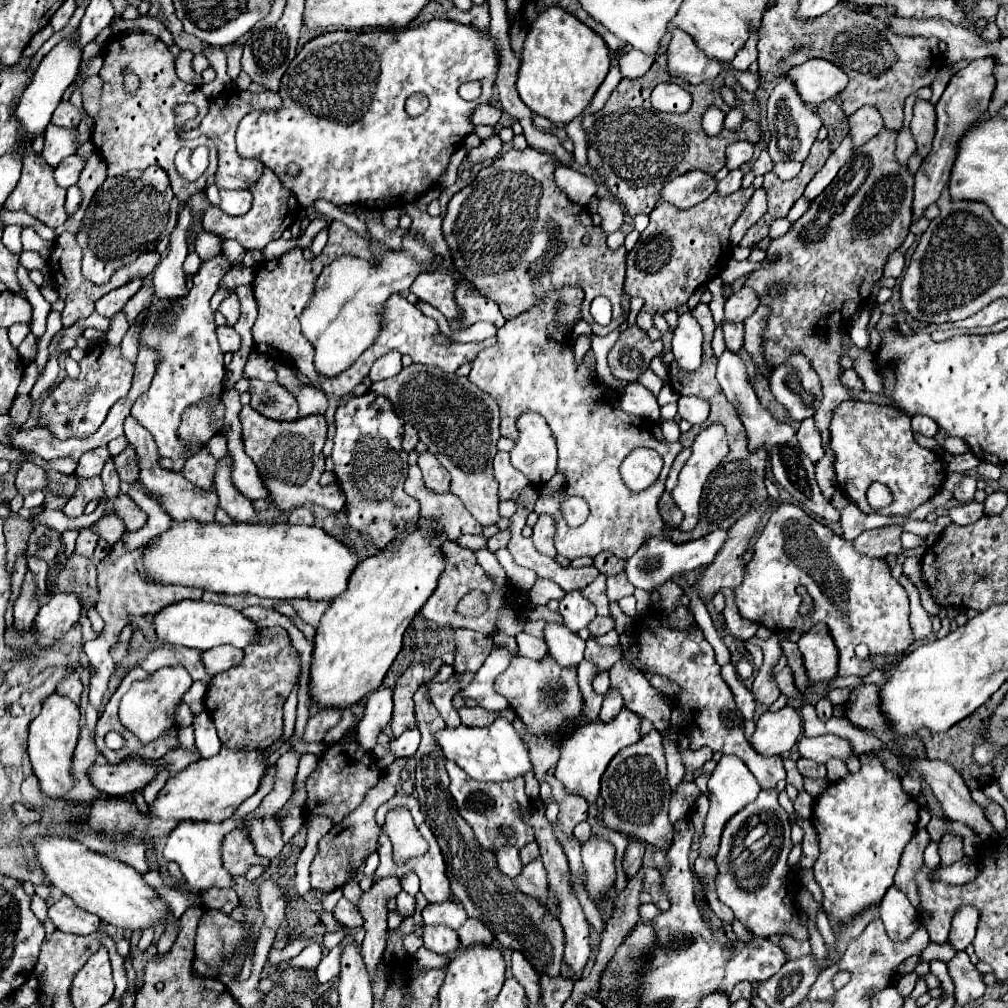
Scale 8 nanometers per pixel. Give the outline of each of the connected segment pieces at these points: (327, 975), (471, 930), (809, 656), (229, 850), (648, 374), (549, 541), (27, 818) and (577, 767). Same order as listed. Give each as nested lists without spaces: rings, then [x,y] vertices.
[[[335,946],[317,966],[317,982],[323,984],[323,982],[329,982],[331,978],[335,978],[339,974],[339,948],[341,946]]]
[[[467,920],[461,928],[459,928],[459,940],[461,940],[461,946],[463,948],[471,948],[475,944],[483,944],[483,946],[491,946],[493,942],[493,936],[491,932],[479,924],[479,920]]]
[[[815,624],[807,634],[799,638],[799,650],[811,684],[835,678],[837,672],[837,648],[827,632],[825,624]]]
[[[233,830],[223,838],[221,858],[223,858],[223,868],[231,876],[245,874],[249,870],[249,866],[253,866],[253,864],[269,866],[269,862],[265,858],[255,854],[255,848],[251,848],[251,840],[247,840],[245,830]]]
[[[650,369],[642,373],[637,382],[639,382],[639,384],[643,384],[643,386],[653,394],[653,396],[657,396],[657,394],[659,394],[659,390],[663,388],[663,382],[661,382],[661,380],[657,378],[657,375]]]
[[[541,514],[537,524],[533,526],[533,536],[531,536],[535,548],[545,554],[545,556],[557,556],[557,550],[553,546],[553,540],[555,540],[555,522],[553,522],[553,516],[547,516],[547,514]]]
[[[13,804],[13,810],[17,812],[19,820],[21,820],[25,826],[31,824],[31,822],[39,822],[39,814],[35,814],[33,810],[27,810],[23,804]]]
[[[623,708],[619,712],[619,716],[609,724],[603,724],[603,722],[595,722],[591,726],[587,724],[563,740],[555,778],[565,786],[565,790],[569,794],[577,794],[577,796],[585,798],[587,804],[595,804],[597,796],[599,796],[599,782],[601,782],[601,776],[603,776],[607,764],[621,748],[635,744],[639,738],[641,738],[639,736],[639,718],[633,712],[629,712],[627,708]]]

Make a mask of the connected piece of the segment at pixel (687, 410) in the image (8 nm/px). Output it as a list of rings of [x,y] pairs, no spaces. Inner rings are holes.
[[[681,396],[677,408],[679,408],[679,416],[689,424],[701,424],[709,416],[707,402],[699,400],[697,396]]]

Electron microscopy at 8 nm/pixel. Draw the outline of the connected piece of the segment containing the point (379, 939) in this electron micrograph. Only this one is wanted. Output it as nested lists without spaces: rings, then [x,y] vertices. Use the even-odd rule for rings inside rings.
[[[387,876],[377,882],[369,890],[361,894],[361,900],[357,904],[361,916],[363,916],[363,928],[365,928],[365,940],[361,944],[363,948],[363,960],[367,964],[369,976],[373,976],[373,970],[383,958],[385,950],[385,938],[387,938],[387,902],[395,898],[401,892],[399,878]]]

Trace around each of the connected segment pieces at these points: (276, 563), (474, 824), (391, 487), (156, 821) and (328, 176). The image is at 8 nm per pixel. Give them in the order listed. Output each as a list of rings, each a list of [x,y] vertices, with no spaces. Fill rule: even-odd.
[[[179,524],[151,540],[139,572],[153,582],[201,586],[221,594],[255,594],[275,600],[333,600],[347,590],[351,572],[361,560],[355,550],[317,526],[291,524]]]
[[[447,760],[445,762],[445,770],[451,778],[451,796],[455,798],[457,802],[457,810],[459,814],[463,816],[463,820],[473,828],[475,832],[475,840],[487,848],[487,852],[493,852],[497,854],[501,850],[501,846],[515,846],[517,850],[521,850],[525,844],[533,842],[533,832],[531,828],[527,828],[527,824],[523,824],[523,820],[519,820],[519,808],[527,806],[529,804],[529,798],[525,796],[523,788],[525,788],[525,782],[523,780],[513,780],[513,782],[507,782],[507,784],[487,784],[487,782],[477,782],[473,778],[469,778],[455,762]],[[497,826],[511,826],[515,828],[515,838],[513,840],[507,840],[503,836],[499,836],[495,832]]]
[[[367,392],[337,408],[335,428],[331,458],[337,482],[347,498],[345,512],[349,528],[367,536],[375,548],[383,550],[405,524],[419,520],[419,502],[403,490],[409,466],[407,452],[401,448],[403,420],[395,414],[387,398]]]
[[[221,746],[221,752],[211,758],[201,758],[189,764],[167,780],[157,800],[149,806],[147,814],[141,814],[135,804],[123,800],[99,800],[91,810],[93,828],[105,826],[107,832],[131,832],[137,838],[167,836],[183,820],[207,820],[223,822],[257,792],[259,780],[267,768],[267,750],[231,750]]]
[[[431,20],[425,26],[399,32],[327,32],[309,40],[291,60],[279,86],[283,104],[275,110],[253,110],[239,122],[237,152],[243,158],[257,158],[271,168],[281,184],[297,196],[303,208],[313,206],[319,198],[335,206],[349,204],[367,210],[403,208],[417,202],[417,198],[439,182],[453,152],[461,146],[463,138],[475,130],[471,112],[479,104],[491,102],[497,70],[497,40],[489,32],[479,32],[453,20]],[[469,80],[483,82],[483,94],[471,102],[463,100],[457,92],[457,88]],[[415,92],[423,92],[429,98],[429,108],[419,118],[411,118],[405,112],[405,100]],[[289,162],[301,168],[301,176],[287,176]]]

